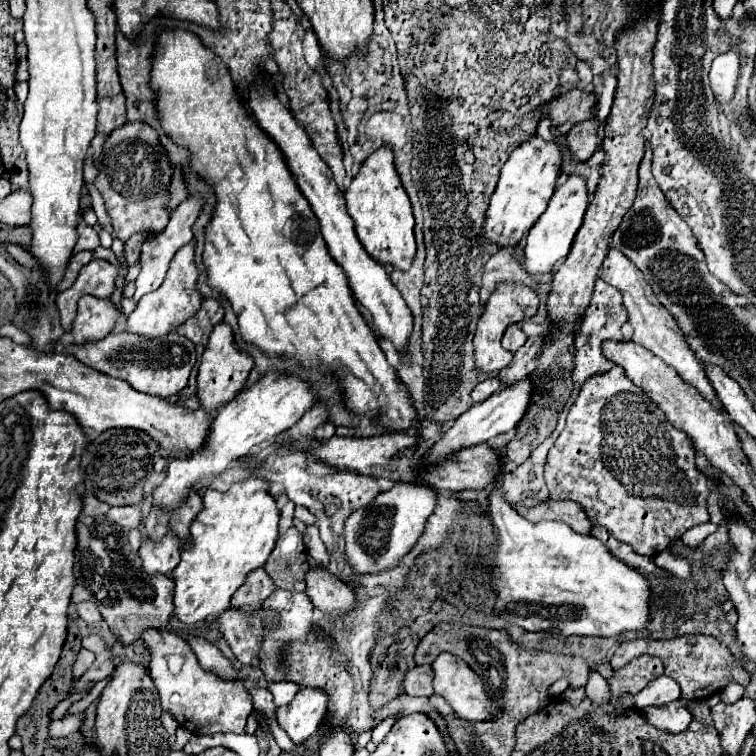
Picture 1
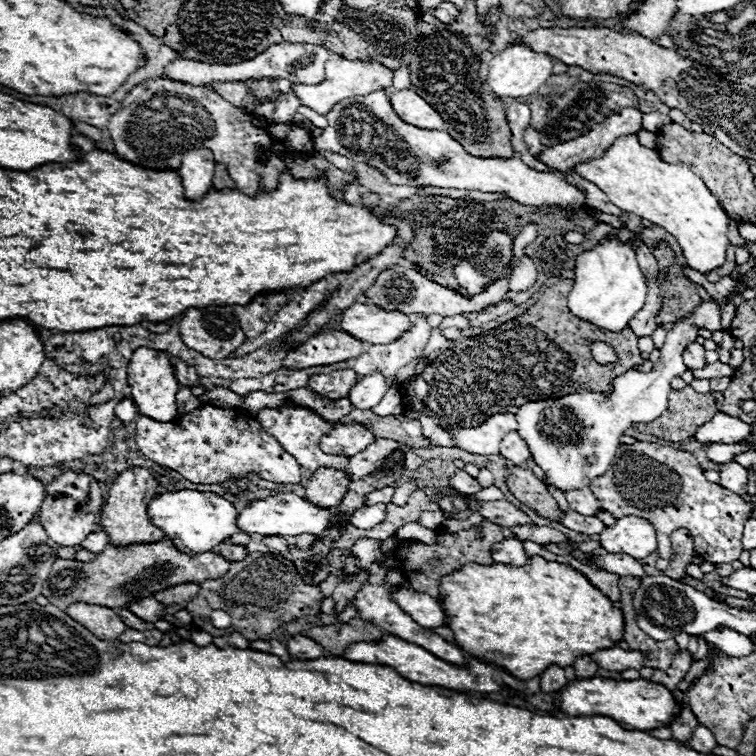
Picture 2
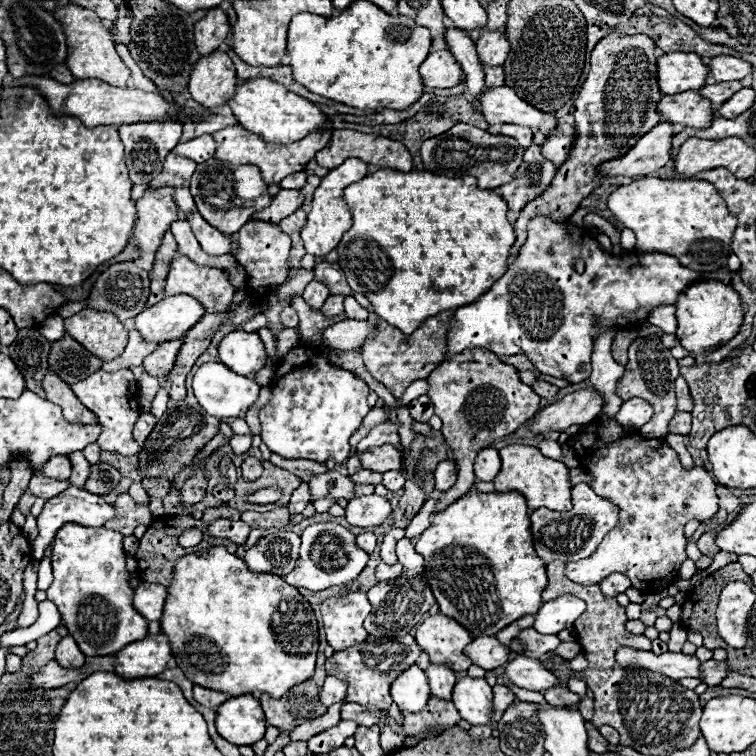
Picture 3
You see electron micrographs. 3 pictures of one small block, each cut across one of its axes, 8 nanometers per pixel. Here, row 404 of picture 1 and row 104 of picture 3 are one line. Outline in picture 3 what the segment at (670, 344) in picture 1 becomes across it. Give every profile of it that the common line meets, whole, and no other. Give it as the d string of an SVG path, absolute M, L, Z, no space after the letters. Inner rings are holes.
M744 80L708 84L698 94L704 96L704 98L708 98L710 102L714 102L714 106L720 106L720 102L726 102L728 98L732 98L732 94L736 94L736 90L740 90L740 86L748 86L748 84Z

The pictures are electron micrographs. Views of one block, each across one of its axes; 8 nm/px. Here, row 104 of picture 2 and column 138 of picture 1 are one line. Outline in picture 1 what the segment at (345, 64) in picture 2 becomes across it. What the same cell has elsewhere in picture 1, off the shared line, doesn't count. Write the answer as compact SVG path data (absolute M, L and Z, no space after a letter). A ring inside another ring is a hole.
M196 240L182 246L182 250L174 256L170 262L170 270L166 274L166 280L156 292L150 292L140 298L138 308L128 316L128 332L140 334L144 338L160 338L168 332L174 332L180 324L184 324L188 318L192 318L202 304L202 294L198 290L198 268L194 264L194 250Z

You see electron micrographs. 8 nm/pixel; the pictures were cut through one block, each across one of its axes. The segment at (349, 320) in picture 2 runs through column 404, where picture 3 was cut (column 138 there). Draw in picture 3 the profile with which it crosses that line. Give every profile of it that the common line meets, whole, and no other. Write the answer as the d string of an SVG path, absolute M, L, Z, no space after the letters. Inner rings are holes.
M174 294L166 296L152 308L142 310L134 322L136 330L146 340L164 342L184 336L204 314L206 310L196 298L188 294Z

